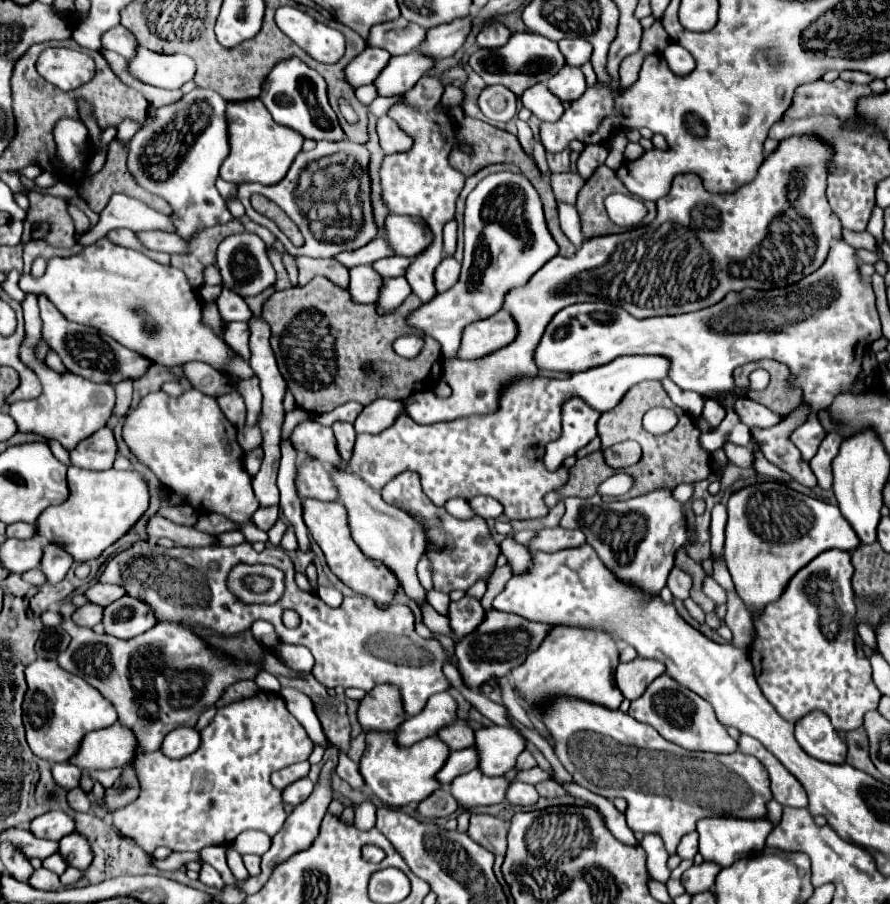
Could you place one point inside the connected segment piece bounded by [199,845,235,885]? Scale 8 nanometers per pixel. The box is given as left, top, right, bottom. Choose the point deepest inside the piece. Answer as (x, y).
(215, 854)

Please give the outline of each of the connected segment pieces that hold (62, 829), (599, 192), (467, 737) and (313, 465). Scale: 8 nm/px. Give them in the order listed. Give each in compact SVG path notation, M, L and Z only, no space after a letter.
M49 811L45 815L39 815L37 819L31 821L33 835L45 837L45 839L63 839L65 835L75 831L75 821L63 813L63 811Z
M601 165L585 183L585 187L579 191L576 200L576 209L581 217L583 235L587 239L595 235L609 235L619 233L619 227L609 219L605 211L605 197L611 193L627 193L627 187L619 181L615 171Z
M457 719L453 725L441 729L437 735L439 735L439 739L443 739L449 745L451 751L465 749L465 747L471 747L475 743L475 733L467 725L465 719Z
M307 457L297 467L297 481L295 483L297 483L301 499L307 499L307 497L315 497L321 501L337 501L339 499L327 467L317 463L317 459Z

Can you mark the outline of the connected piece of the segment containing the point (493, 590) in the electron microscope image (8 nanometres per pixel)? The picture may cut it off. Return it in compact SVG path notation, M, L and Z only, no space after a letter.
M505 565L505 567L497 567L497 571L493 571L493 575L491 575L489 583L487 583L487 593L485 593L483 599L481 599L481 605L483 605L485 611L489 611L489 609L493 607L493 599L495 599L495 595L497 595L499 591L505 589L507 581L511 579L511 575L513 575L513 573L511 573L511 567L509 567L509 565Z

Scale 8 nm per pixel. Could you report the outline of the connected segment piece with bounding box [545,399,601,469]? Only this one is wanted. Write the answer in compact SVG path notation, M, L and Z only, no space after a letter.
M571 399L563 407L563 433L557 441L547 445L545 465L549 469L557 469L565 457L575 455L583 449L591 439L597 437L597 421L601 413L591 409L581 399Z

